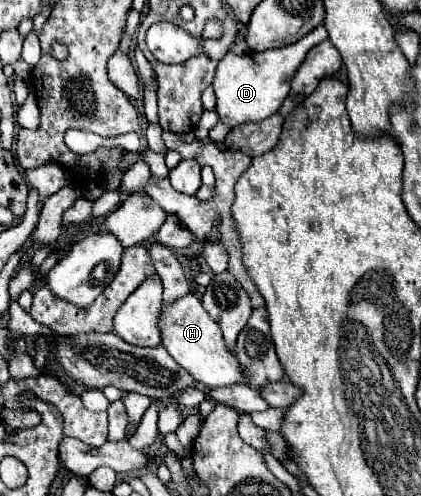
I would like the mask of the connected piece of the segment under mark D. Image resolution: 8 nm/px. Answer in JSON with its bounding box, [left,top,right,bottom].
[213,25,327,127]

